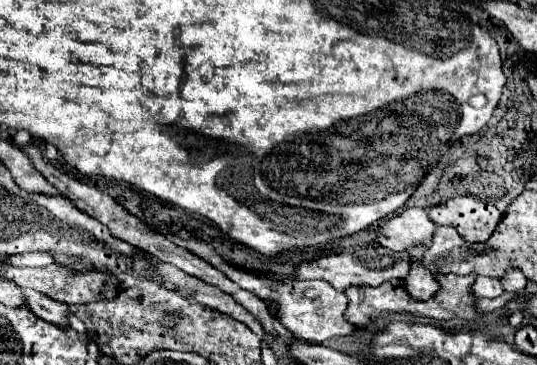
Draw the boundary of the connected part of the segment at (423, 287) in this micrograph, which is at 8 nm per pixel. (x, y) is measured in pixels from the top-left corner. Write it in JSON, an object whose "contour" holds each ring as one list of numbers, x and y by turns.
{"contour":[[414,263,412,265,412,275,408,279,404,279,404,289,416,301,426,301,426,299,432,299,440,291,440,285,424,265]]}

